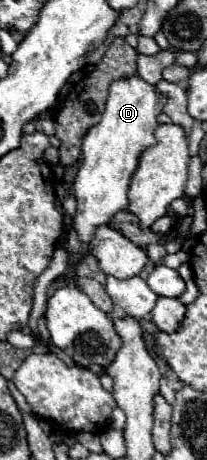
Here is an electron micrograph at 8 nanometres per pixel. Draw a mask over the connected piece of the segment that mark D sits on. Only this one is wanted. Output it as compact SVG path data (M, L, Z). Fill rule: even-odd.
M138 74L126 76L126 80L114 80L110 84L106 110L102 114L102 120L88 130L88 134L82 140L82 166L74 178L74 196L78 200L78 212L76 212L76 230L82 242L88 242L94 238L94 232L98 226L108 224L108 220L126 208L128 198L128 184L132 178L132 172L136 170L140 152L148 146L152 146L154 130L158 128L158 114L162 114L166 104L166 96L156 90L154 84L148 84Z

